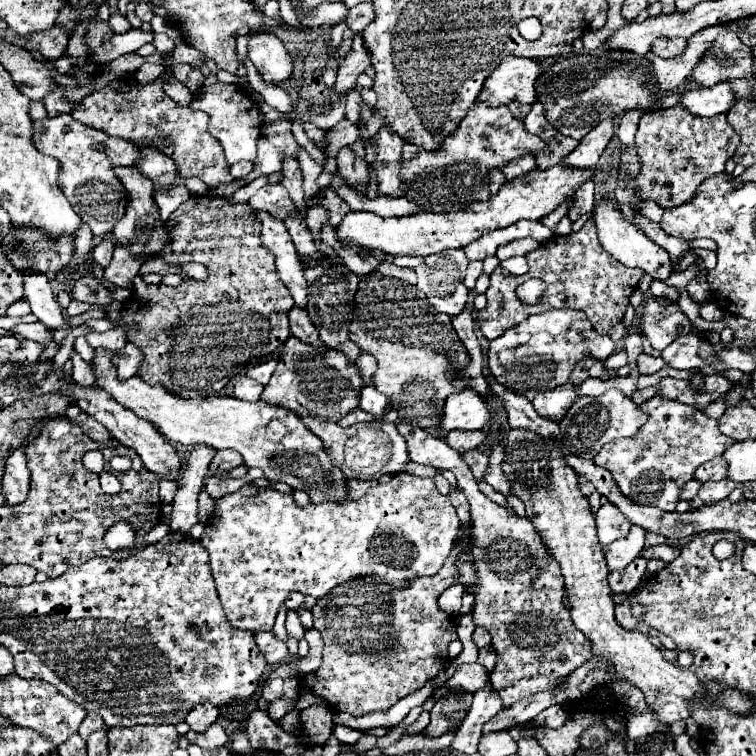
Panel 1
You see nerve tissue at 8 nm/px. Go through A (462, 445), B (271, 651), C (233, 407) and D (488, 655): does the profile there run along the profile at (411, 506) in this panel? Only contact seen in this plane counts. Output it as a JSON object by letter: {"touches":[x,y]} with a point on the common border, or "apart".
{"A":"apart","B":{"touches":[263,630]},"C":{"touches":[329,501]},"D":"apart"}

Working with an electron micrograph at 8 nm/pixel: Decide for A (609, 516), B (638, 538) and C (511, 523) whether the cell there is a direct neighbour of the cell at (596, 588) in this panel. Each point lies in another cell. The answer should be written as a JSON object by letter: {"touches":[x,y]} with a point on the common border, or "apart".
{"A":{"touches":[597,535]},"B":{"touches":[606,562]},"C":{"touches":[571,673]}}

